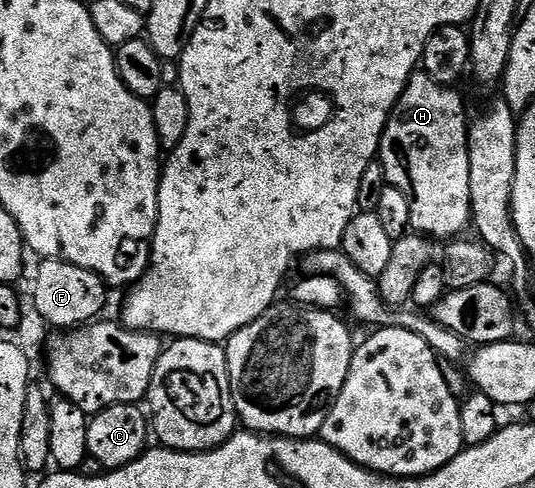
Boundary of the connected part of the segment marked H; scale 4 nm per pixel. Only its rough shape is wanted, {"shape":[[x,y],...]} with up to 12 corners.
{"shape":[[415,71],[378,144],[411,230],[471,228],[468,116]]}

